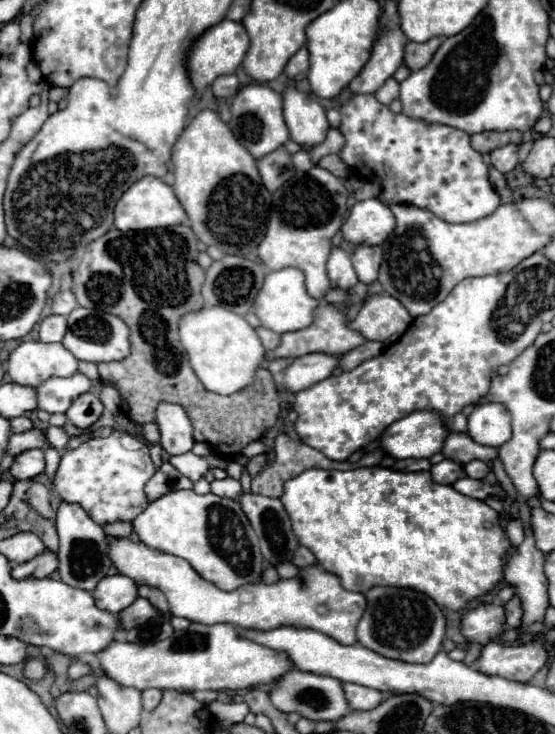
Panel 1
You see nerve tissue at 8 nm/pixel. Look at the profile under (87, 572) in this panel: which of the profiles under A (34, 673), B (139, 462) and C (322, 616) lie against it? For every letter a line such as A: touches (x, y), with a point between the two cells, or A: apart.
A: apart
B: touches (83, 510)
C: touches (107, 551)

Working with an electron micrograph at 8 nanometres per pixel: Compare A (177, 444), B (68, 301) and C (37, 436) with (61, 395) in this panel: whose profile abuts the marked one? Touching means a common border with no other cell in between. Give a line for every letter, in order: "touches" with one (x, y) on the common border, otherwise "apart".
A: apart
B: apart
C: apart

